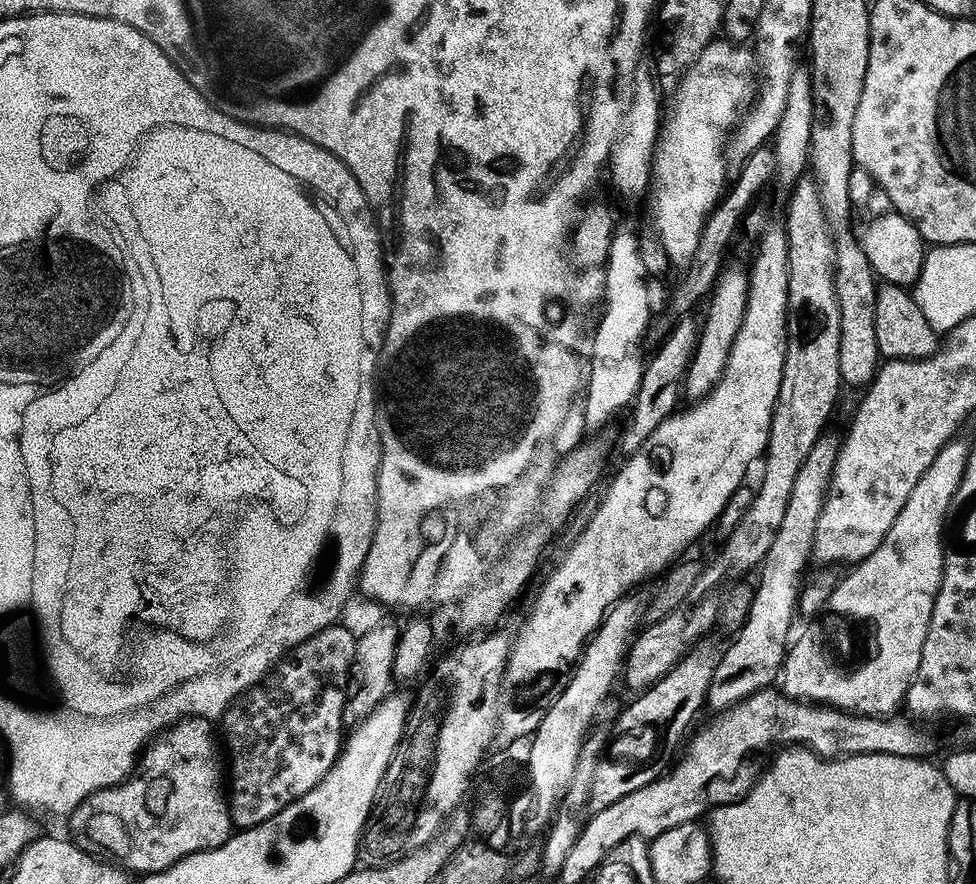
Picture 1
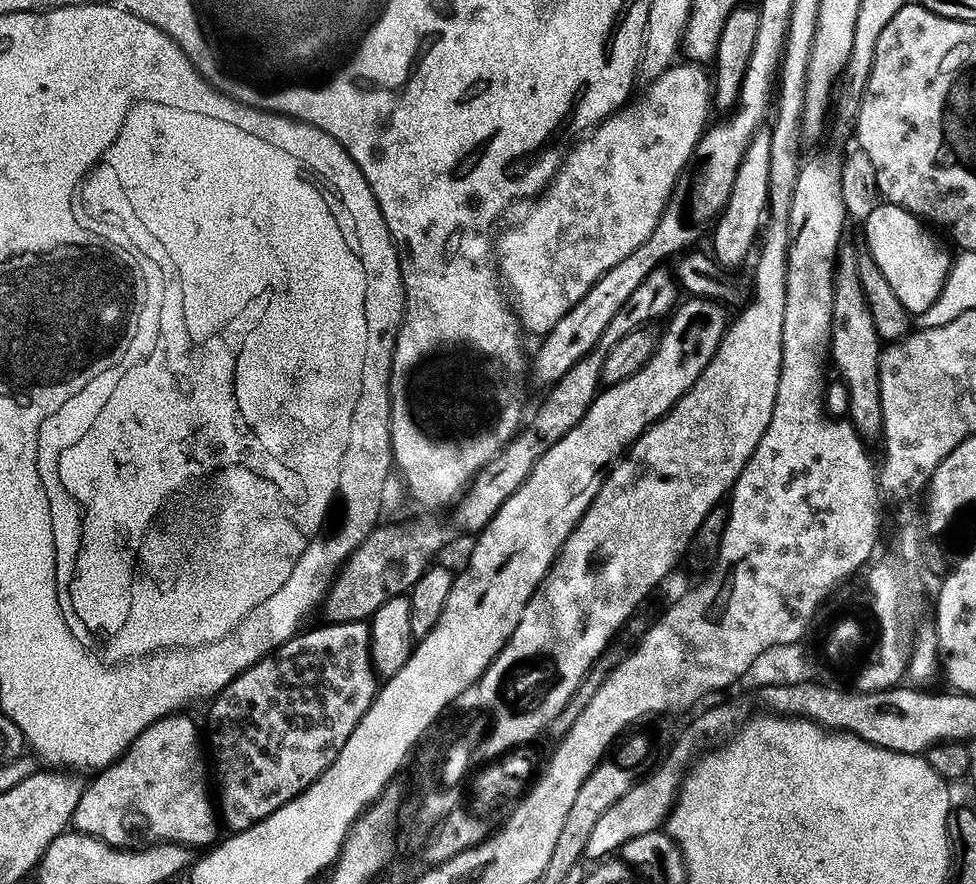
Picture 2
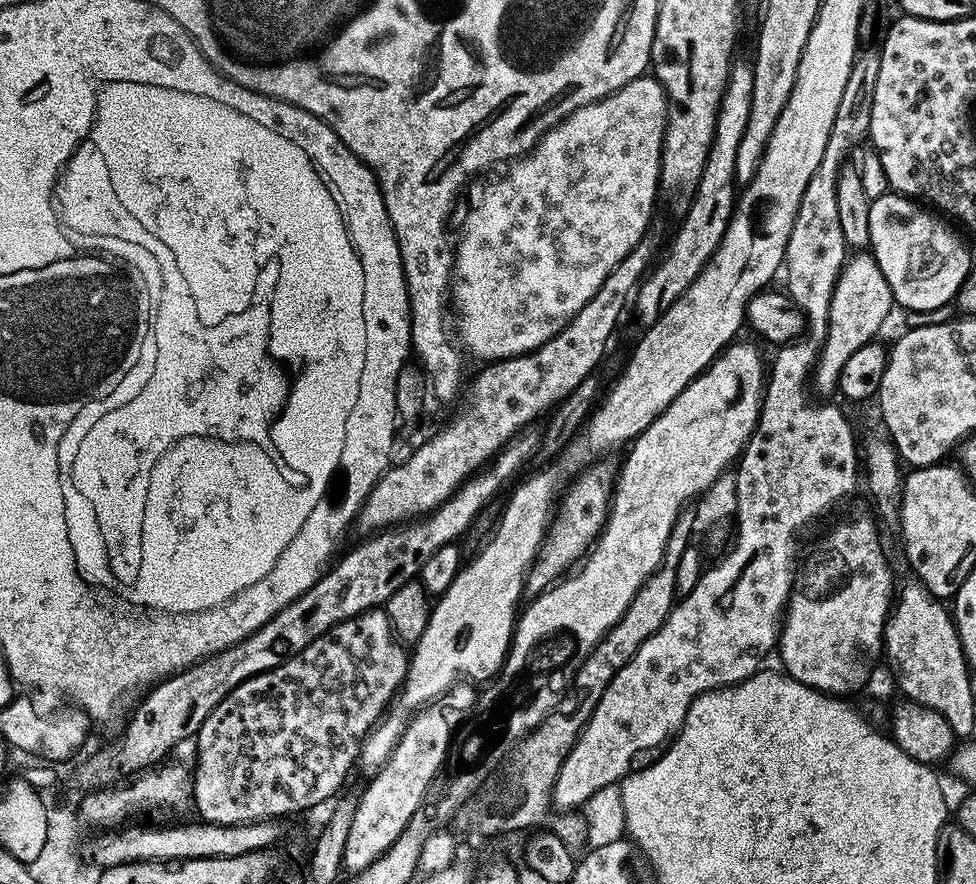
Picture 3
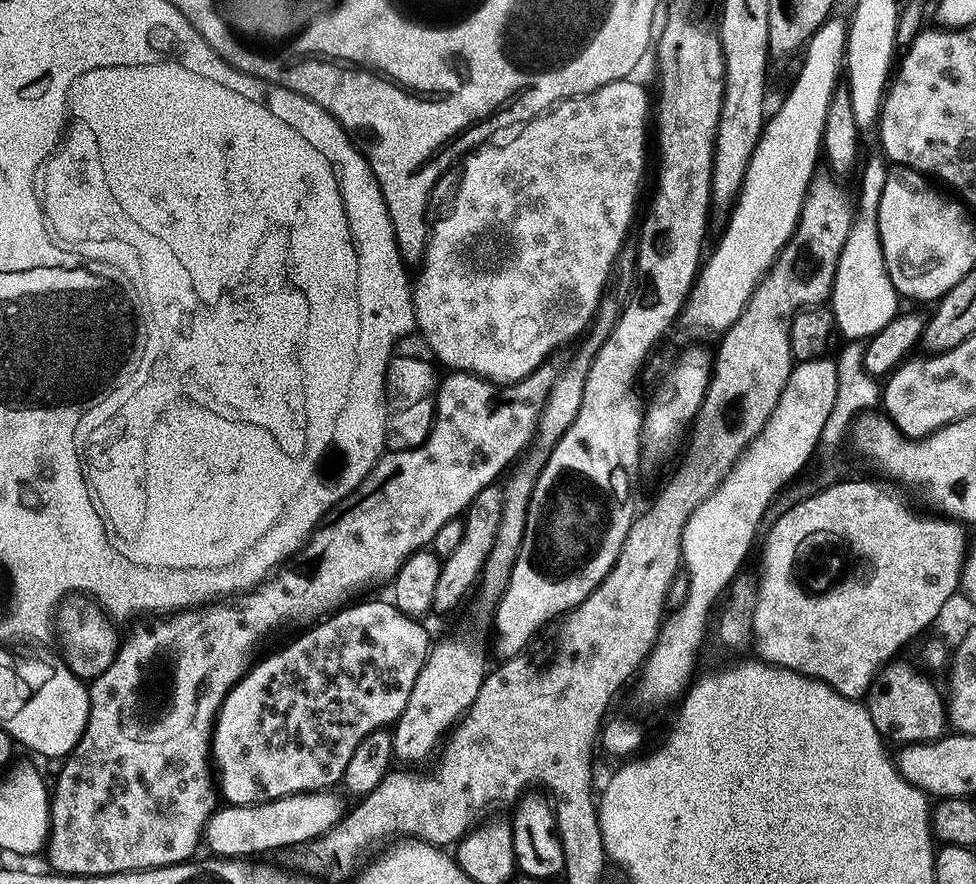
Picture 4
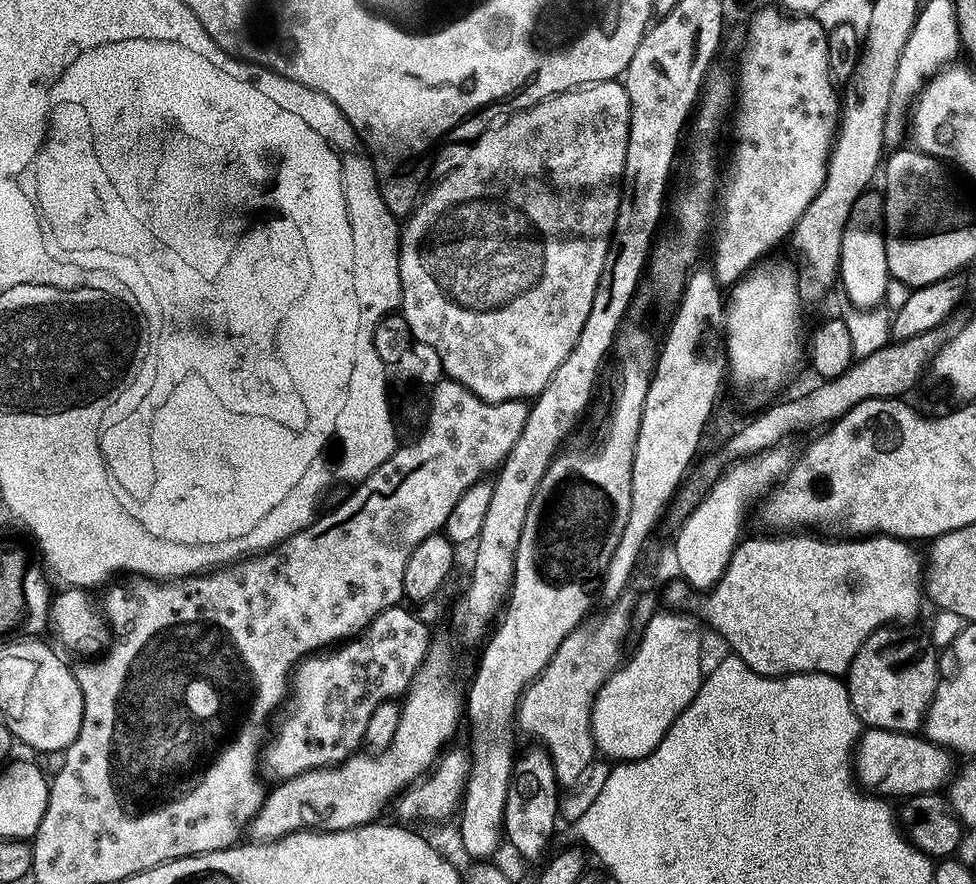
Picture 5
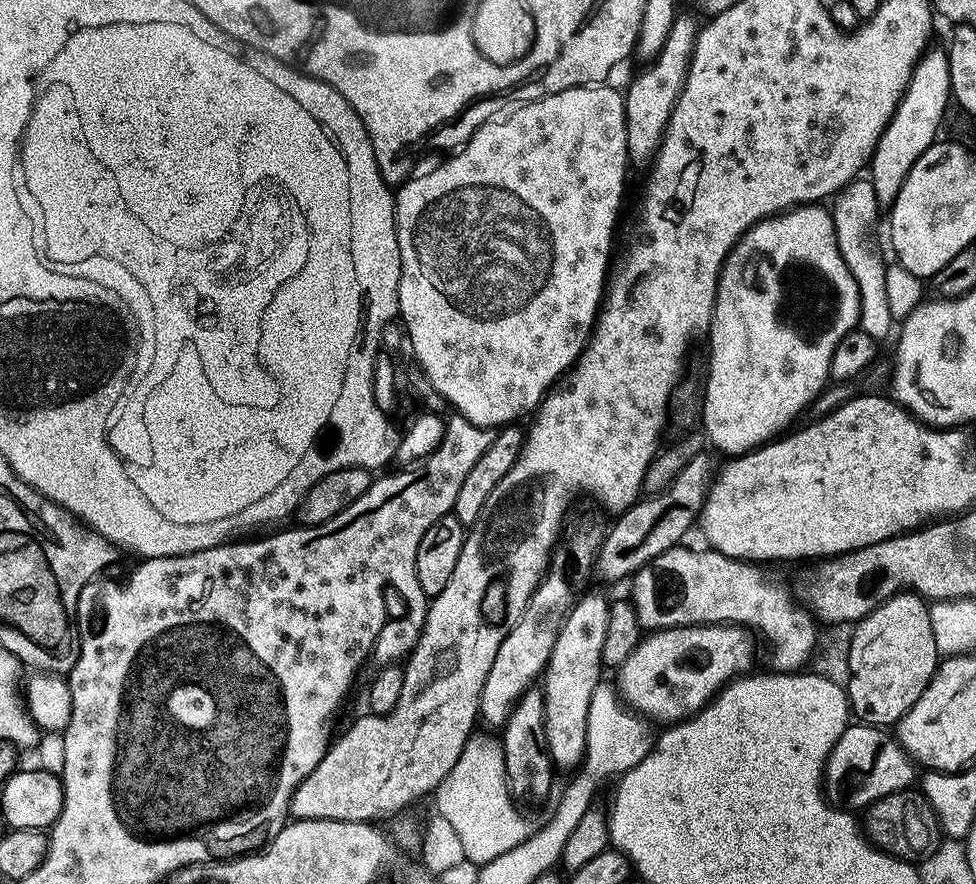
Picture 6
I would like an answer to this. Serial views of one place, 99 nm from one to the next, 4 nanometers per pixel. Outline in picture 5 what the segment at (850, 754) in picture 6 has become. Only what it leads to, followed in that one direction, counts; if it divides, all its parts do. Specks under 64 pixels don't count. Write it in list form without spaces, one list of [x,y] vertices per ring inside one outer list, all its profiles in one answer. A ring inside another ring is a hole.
[[[868,728],[856,745],[854,776],[859,787],[881,798],[907,798],[940,792],[953,775],[952,759],[954,756],[949,749],[941,748],[923,735]]]

